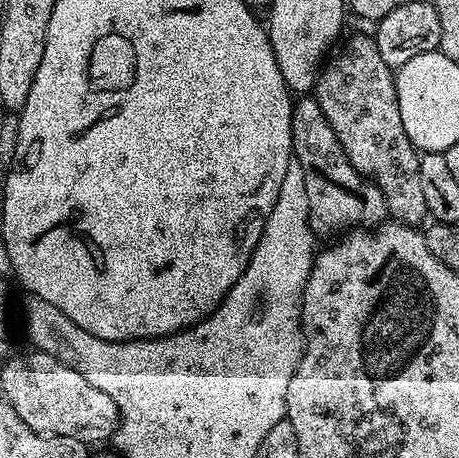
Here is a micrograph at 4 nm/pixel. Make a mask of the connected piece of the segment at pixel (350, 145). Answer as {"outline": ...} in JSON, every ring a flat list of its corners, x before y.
{"outline":[[368,33,353,35,333,58,334,56,319,73,313,91,315,103,321,108,321,112,325,112,325,120,329,120,333,132,337,132,337,140,341,140,341,148,345,148,345,156,349,156,349,164,353,164,353,168,357,168,360,174,370,176,375,186,381,188,383,199,387,201,388,215,396,222,418,227,419,221,428,217,425,195,421,190,419,167,421,154,410,142,401,122,392,67,385,64,381,52,377,51,374,37]]}

